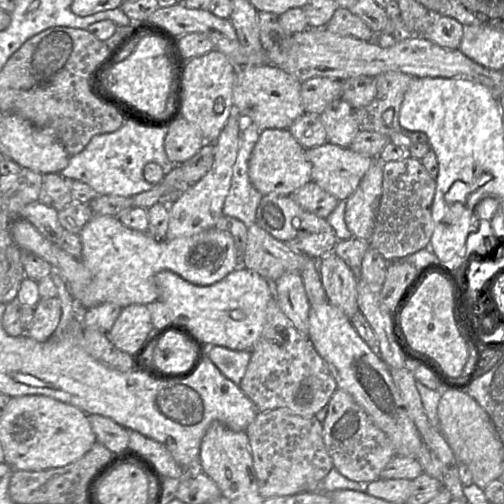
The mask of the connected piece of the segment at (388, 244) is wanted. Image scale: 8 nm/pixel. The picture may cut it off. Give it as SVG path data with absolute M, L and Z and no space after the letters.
M411 156L382 164L382 194L369 242L370 247L376 249L386 261L395 261L421 249L430 248L434 230L431 206L436 180L429 175L420 160Z

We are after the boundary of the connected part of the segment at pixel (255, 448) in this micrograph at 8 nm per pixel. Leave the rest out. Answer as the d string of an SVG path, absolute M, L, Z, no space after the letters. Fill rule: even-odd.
M277 408L259 412L245 430L250 444L253 466L260 495L266 499L272 496L290 496L302 492L321 491L321 481L334 467L323 441L323 423L315 416L302 417L288 408Z

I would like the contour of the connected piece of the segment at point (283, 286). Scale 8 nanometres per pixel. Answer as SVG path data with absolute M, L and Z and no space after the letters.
M286 273L275 282L279 307L298 332L308 337L310 303L300 274Z

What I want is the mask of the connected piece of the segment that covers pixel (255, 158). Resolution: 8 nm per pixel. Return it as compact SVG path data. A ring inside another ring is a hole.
M265 129L260 132L259 138L251 152L248 176L254 188L265 196L268 194L292 195L299 188L311 180L311 163L305 157L305 149L298 144L288 129Z

